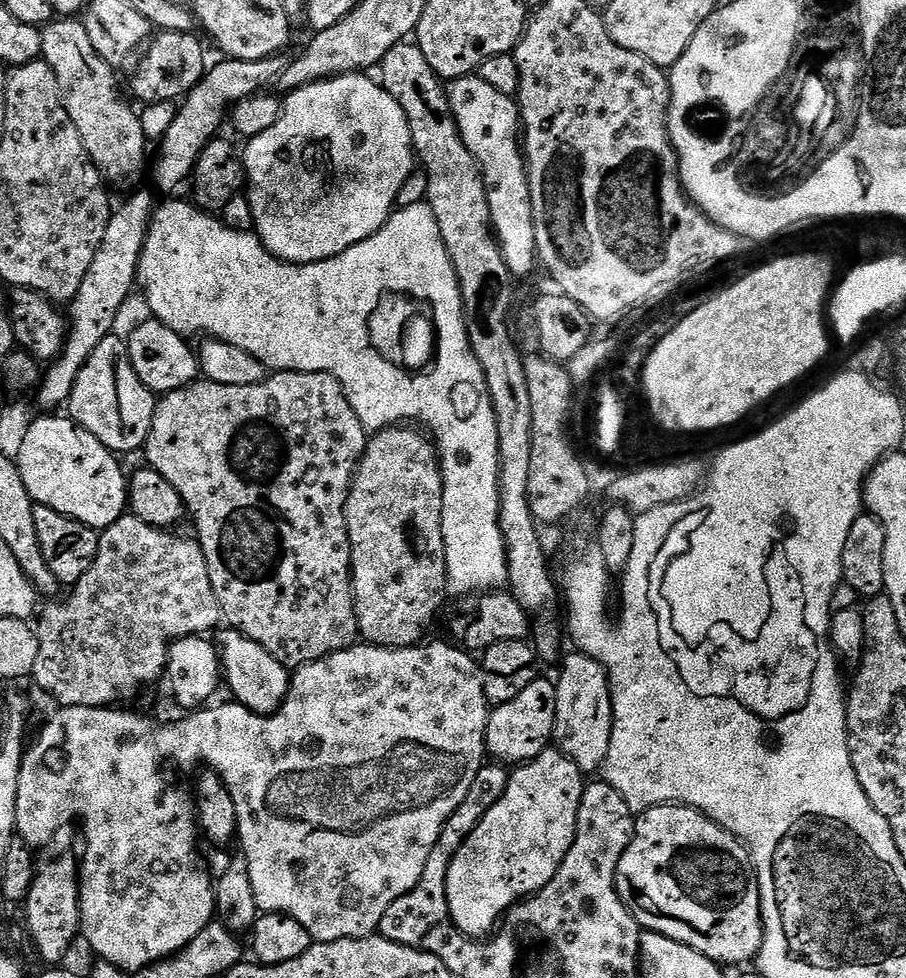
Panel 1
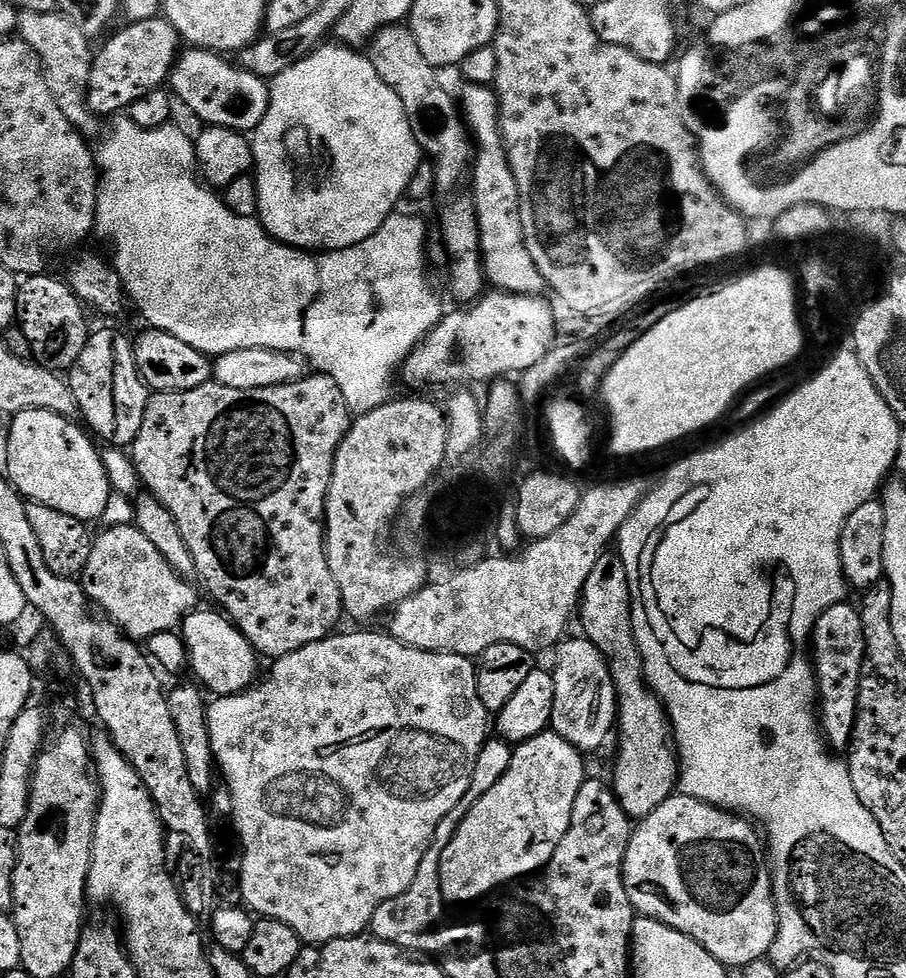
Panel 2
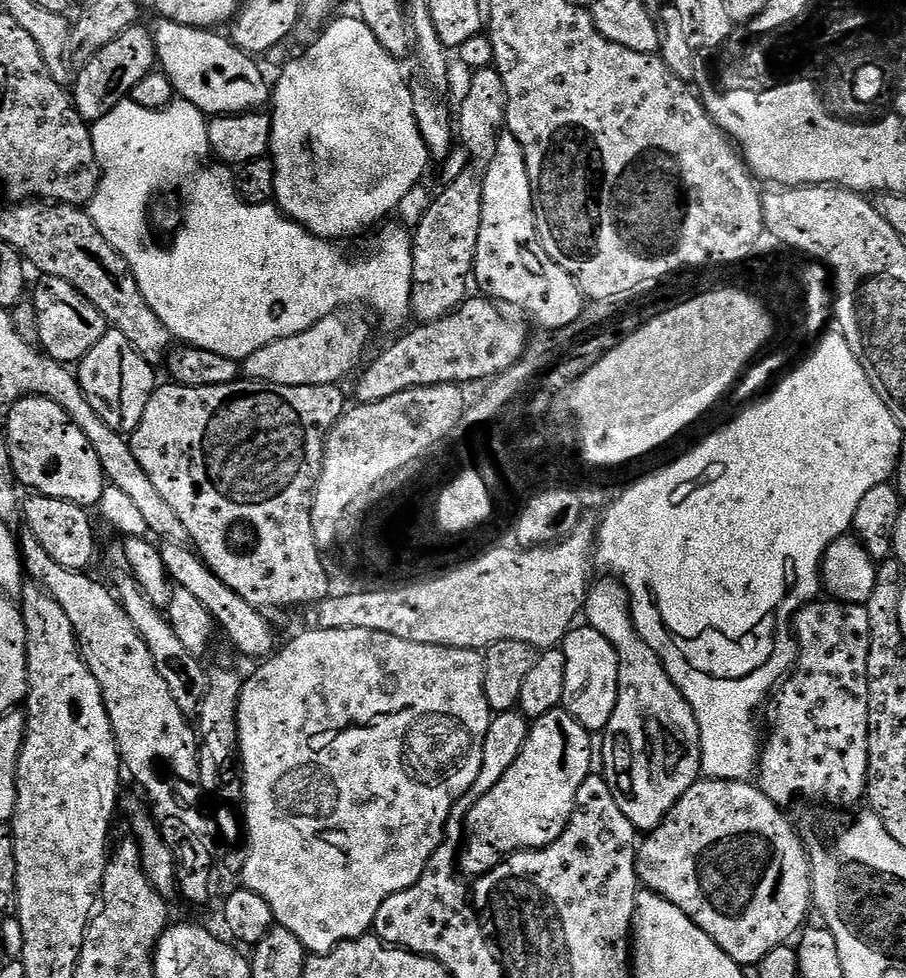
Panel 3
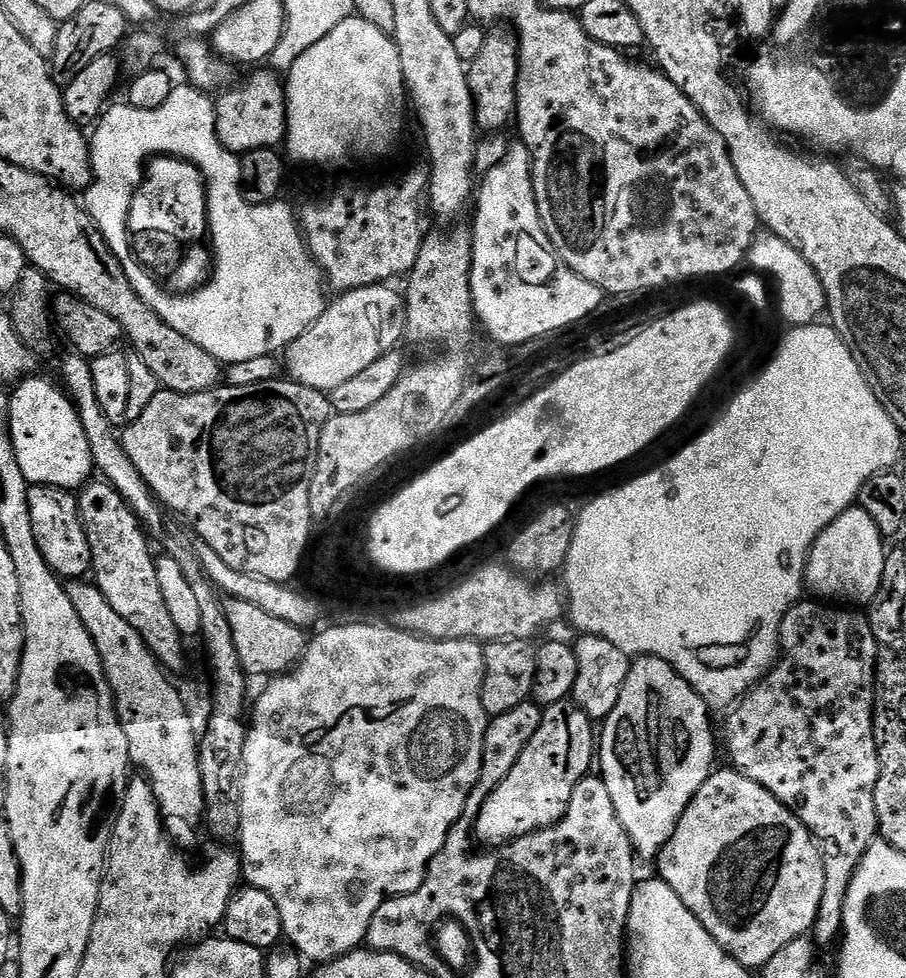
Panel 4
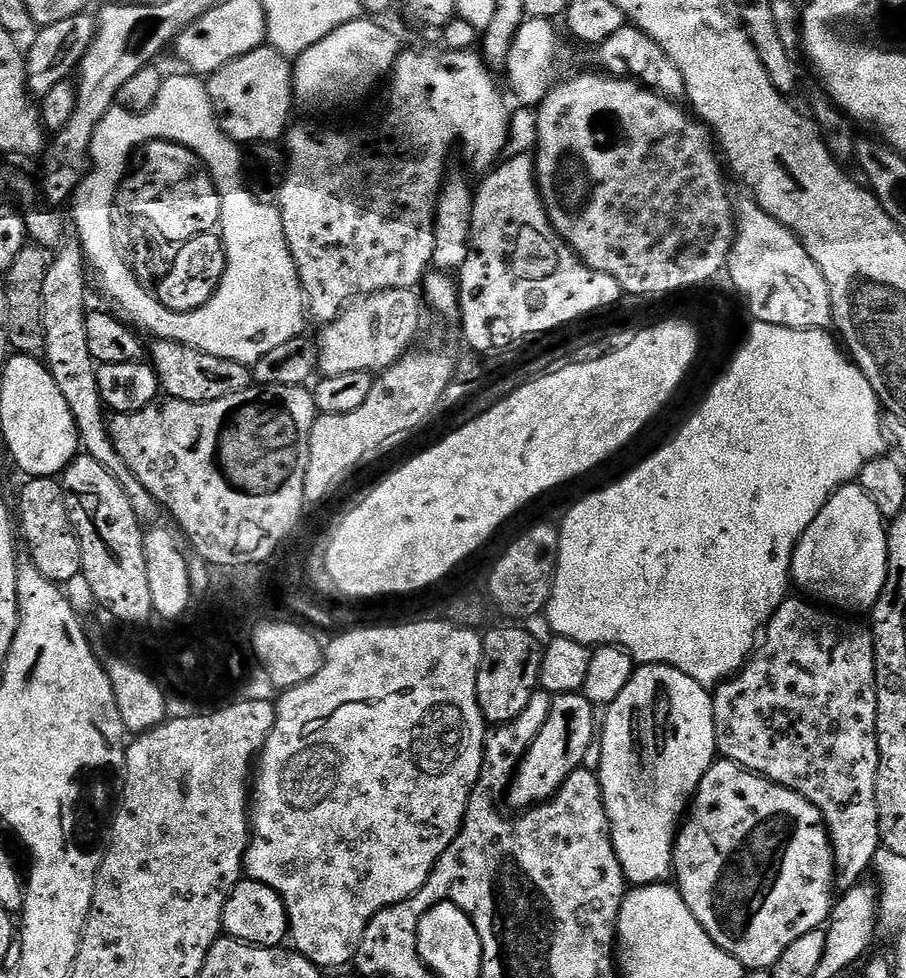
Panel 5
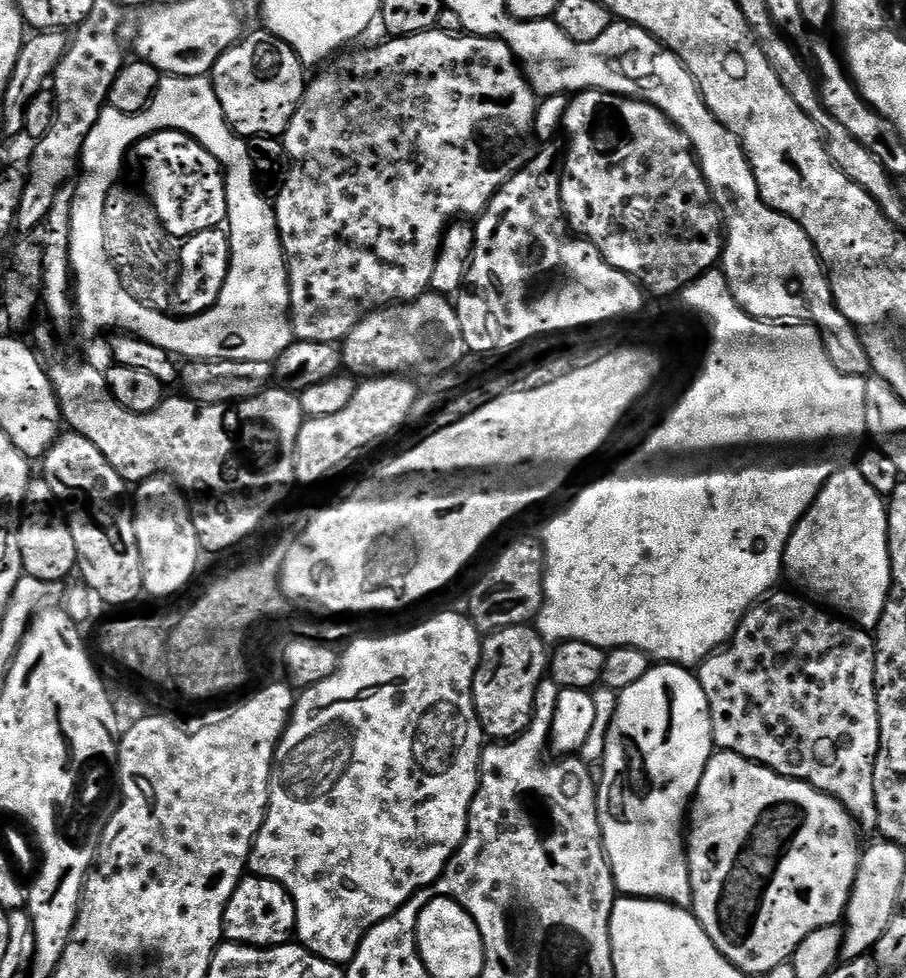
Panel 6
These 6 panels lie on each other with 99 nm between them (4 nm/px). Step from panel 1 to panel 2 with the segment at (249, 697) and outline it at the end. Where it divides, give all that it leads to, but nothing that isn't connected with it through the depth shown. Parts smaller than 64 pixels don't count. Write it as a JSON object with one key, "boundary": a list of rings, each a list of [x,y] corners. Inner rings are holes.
{"boundary":[[[193,610],[182,625],[182,639],[188,650],[190,672],[213,697],[233,696],[246,692],[257,683],[256,660],[258,653],[223,611],[200,612]]]}

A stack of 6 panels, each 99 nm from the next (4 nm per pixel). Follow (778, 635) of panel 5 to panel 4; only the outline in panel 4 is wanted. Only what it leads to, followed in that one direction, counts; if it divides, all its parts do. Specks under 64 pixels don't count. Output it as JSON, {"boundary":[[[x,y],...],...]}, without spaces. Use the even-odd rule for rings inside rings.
{"boundary":[[[816,598],[800,599],[782,618],[780,655],[776,663],[753,688],[736,701],[731,711],[725,715],[729,716],[724,720],[724,740],[722,736],[723,747],[724,744],[728,747],[728,756],[732,759],[731,767],[735,771],[741,772],[746,778],[758,782],[758,786],[770,790],[770,794],[774,794],[774,798],[778,798],[808,827],[808,833],[816,840],[816,845],[820,848],[824,881],[822,882],[822,902],[818,902],[818,914],[814,925],[814,940],[820,946],[832,943],[835,945],[841,939],[844,927],[846,890],[850,890],[850,878],[854,878],[854,870],[858,870],[858,862],[862,862],[866,850],[878,836],[874,790],[878,786],[880,759],[876,749],[876,735],[872,721],[872,711],[876,709],[876,643],[874,642],[874,630],[870,630],[867,615],[860,613],[859,616],[856,612],[859,611],[848,606],[833,606],[831,603],[821,602]]]}

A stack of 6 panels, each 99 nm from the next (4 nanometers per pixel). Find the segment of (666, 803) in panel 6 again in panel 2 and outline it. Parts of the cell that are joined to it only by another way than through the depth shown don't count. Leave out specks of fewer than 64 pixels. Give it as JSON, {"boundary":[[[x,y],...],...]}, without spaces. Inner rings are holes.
{"boundary":[[[605,554],[598,558],[598,566],[586,578],[584,595],[578,609],[578,620],[584,623],[583,635],[596,645],[596,649],[604,655],[608,669],[616,687],[618,701],[618,736],[620,732],[620,749],[616,752],[616,773],[610,779],[611,787],[616,793],[622,810],[633,821],[639,822],[649,816],[666,798],[677,791],[680,779],[680,758],[676,750],[676,741],[672,722],[664,701],[652,691],[648,677],[644,675],[644,654],[641,641],[636,635],[634,611],[632,612],[632,596],[634,600],[634,584],[628,581],[628,568],[620,556]]]}

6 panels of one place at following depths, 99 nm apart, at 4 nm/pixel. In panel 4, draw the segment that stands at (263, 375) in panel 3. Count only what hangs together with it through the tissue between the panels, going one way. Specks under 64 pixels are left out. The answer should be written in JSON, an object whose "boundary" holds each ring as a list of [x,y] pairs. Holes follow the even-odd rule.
{"boundary":[[[387,283],[372,284],[368,288],[354,288],[351,292],[345,292],[335,297],[336,301],[329,303],[325,307],[324,313],[315,320],[310,327],[304,331],[298,339],[288,345],[286,355],[282,364],[287,375],[302,386],[310,386],[314,390],[322,393],[329,393],[334,390],[334,386],[339,386],[341,382],[347,382],[349,378],[356,377],[359,372],[366,370],[382,354],[397,351],[396,344],[401,339],[405,339],[404,330],[404,297],[398,291],[395,292],[392,286]]]}

